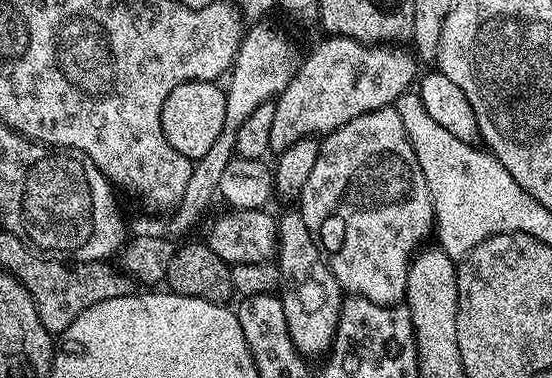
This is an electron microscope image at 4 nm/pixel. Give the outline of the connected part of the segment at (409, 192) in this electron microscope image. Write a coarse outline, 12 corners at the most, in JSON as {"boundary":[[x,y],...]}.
{"boundary":[[396,106],[320,140],[299,210],[342,292],[400,304],[435,231]]}

